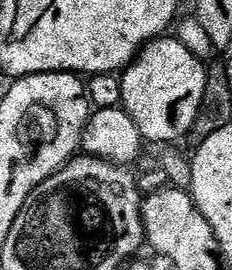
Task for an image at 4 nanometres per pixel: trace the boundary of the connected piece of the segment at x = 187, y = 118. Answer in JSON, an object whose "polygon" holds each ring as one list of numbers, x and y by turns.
{"polygon":[[168,38,153,39,146,44,119,76,120,102,149,144,176,143,186,138,208,91,208,71,200,64,201,56,186,49,179,38]]}

